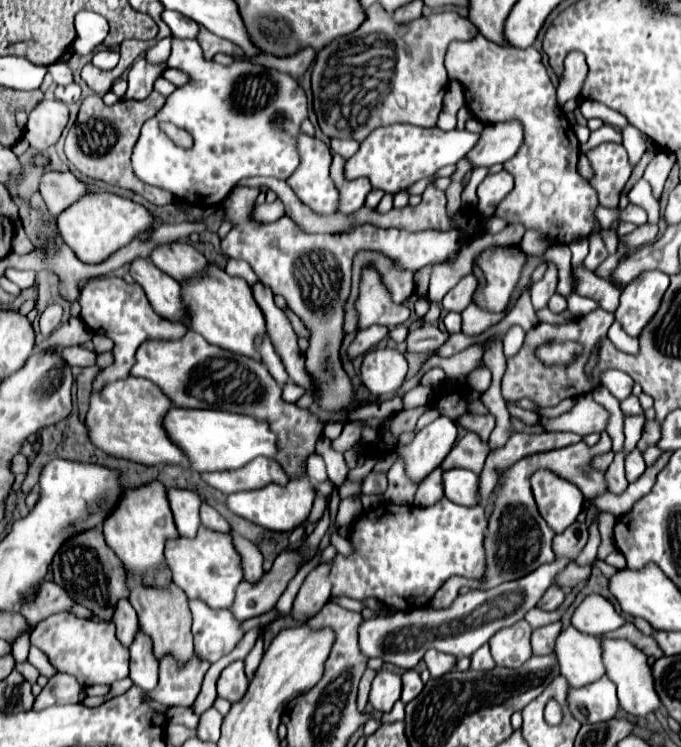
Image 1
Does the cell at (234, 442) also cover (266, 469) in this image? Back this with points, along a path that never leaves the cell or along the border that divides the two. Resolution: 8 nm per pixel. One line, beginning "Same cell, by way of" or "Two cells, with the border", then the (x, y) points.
Two cells, with the border (200, 474), (238, 470), (260, 457), (276, 460), (280, 463)

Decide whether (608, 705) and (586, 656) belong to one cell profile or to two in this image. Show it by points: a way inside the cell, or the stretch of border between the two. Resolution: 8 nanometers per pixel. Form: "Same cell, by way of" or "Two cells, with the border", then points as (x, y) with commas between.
Two cells, with the border (572, 687), (582, 688), (584, 685), (593, 684), (593, 682), (600, 680), (600, 677), (607, 675)

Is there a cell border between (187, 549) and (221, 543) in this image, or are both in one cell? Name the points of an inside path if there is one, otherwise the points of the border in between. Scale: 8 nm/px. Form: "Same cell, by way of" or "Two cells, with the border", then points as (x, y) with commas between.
Same cell, by way of (205, 552), (217, 548)

